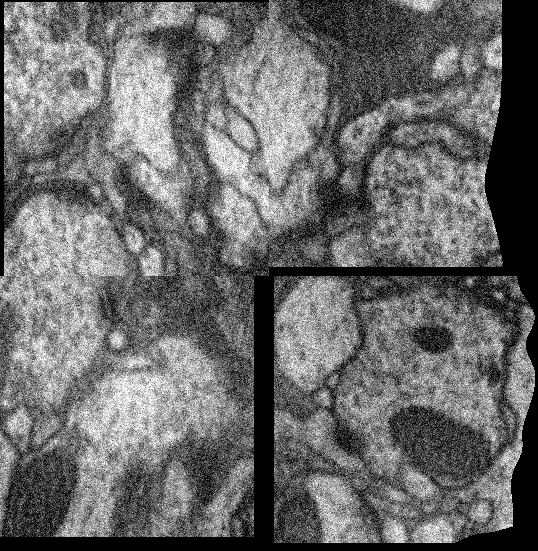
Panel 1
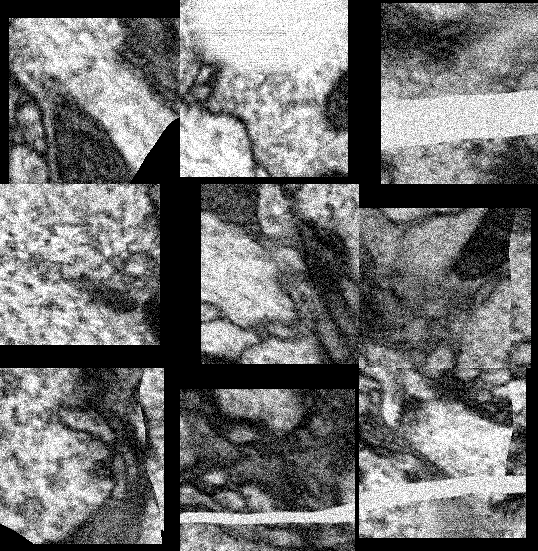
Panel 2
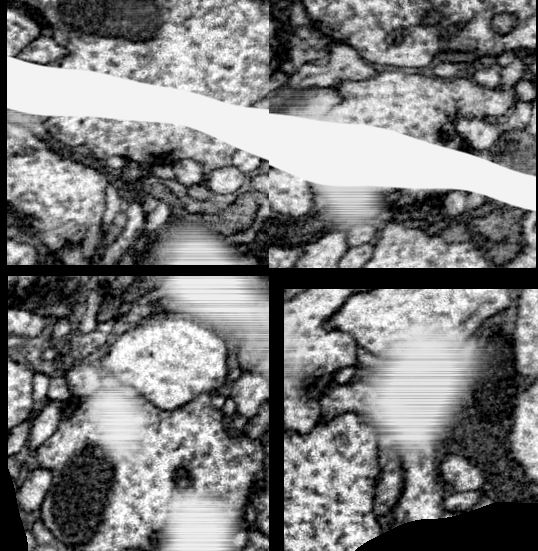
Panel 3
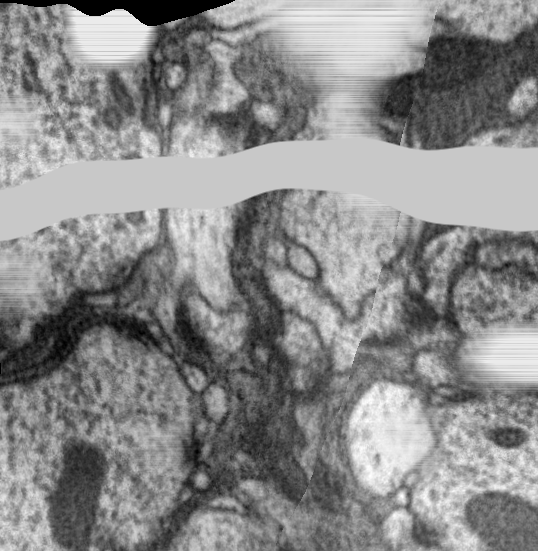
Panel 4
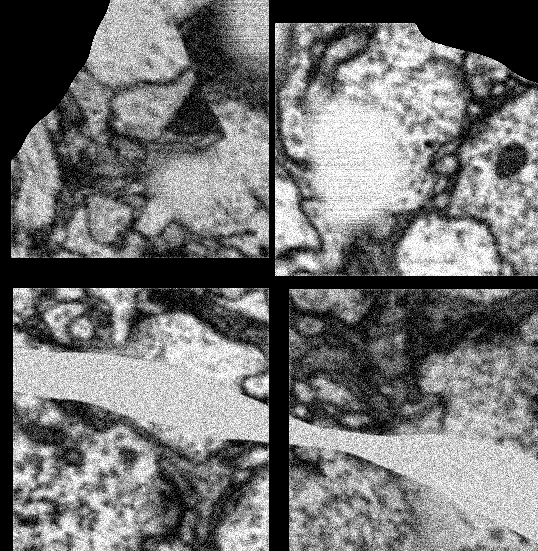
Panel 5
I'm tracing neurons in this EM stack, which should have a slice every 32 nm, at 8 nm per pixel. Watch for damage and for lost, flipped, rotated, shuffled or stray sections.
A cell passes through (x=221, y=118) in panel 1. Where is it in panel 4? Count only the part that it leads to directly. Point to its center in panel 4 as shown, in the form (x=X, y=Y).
(x=276, y=251)

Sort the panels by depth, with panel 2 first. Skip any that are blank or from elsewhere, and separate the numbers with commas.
2, 5, 1, 4, 3

